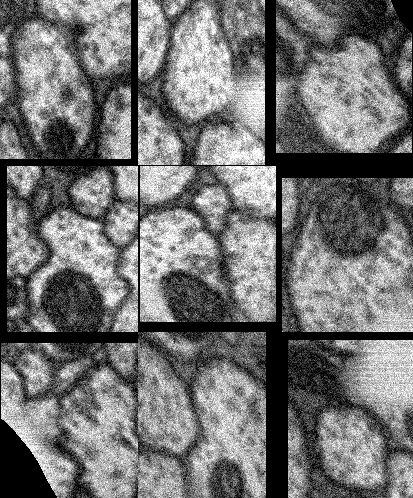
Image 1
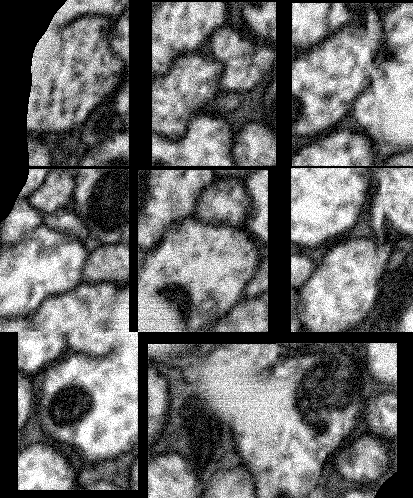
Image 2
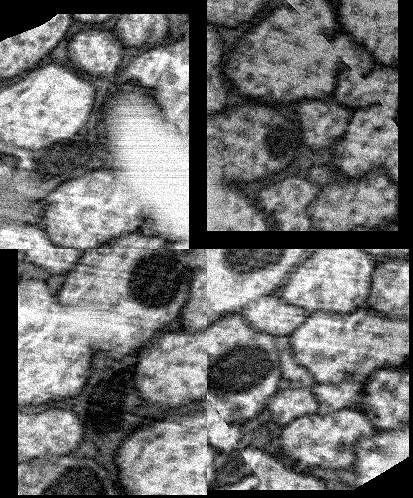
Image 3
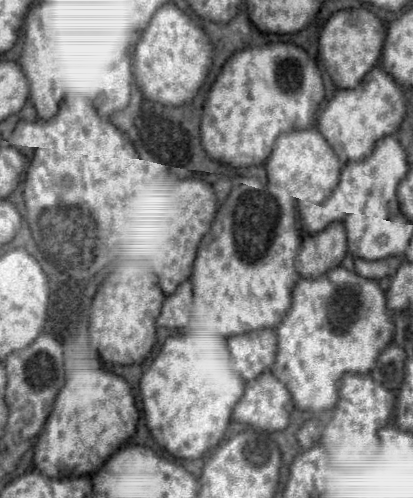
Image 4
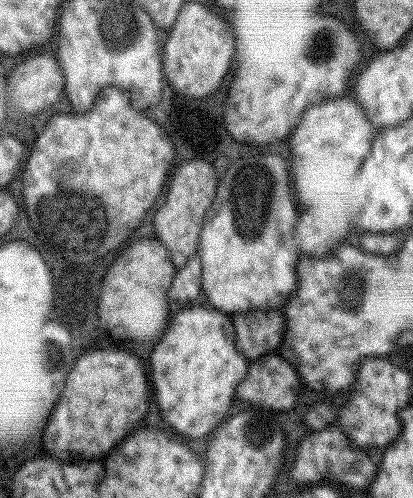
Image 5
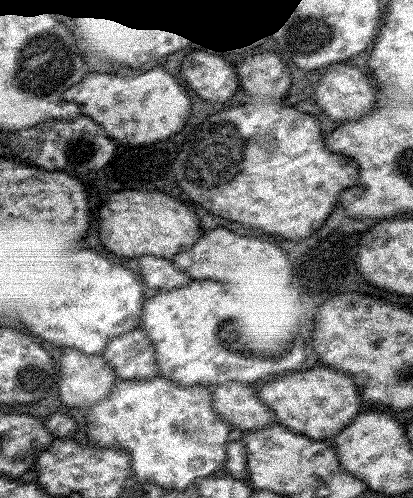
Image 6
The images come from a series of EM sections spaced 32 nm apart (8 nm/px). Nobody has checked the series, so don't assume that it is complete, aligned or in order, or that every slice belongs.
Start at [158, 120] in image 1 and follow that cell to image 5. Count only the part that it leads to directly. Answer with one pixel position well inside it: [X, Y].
[196, 370]

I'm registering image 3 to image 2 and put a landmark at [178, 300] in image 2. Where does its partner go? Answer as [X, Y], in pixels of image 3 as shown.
[237, 254]

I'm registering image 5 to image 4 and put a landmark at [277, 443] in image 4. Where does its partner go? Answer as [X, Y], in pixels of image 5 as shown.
[280, 422]

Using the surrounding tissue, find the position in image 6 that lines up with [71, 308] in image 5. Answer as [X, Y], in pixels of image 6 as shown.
[129, 165]

